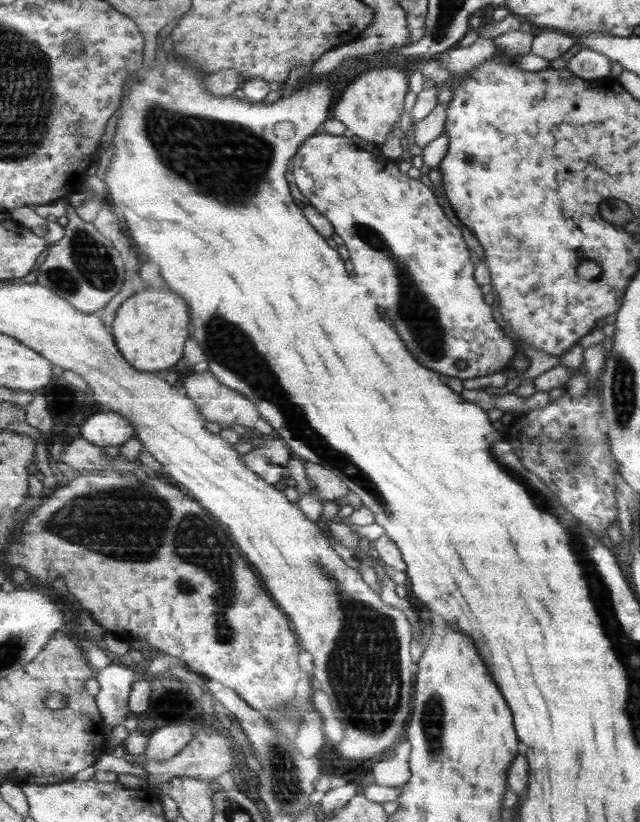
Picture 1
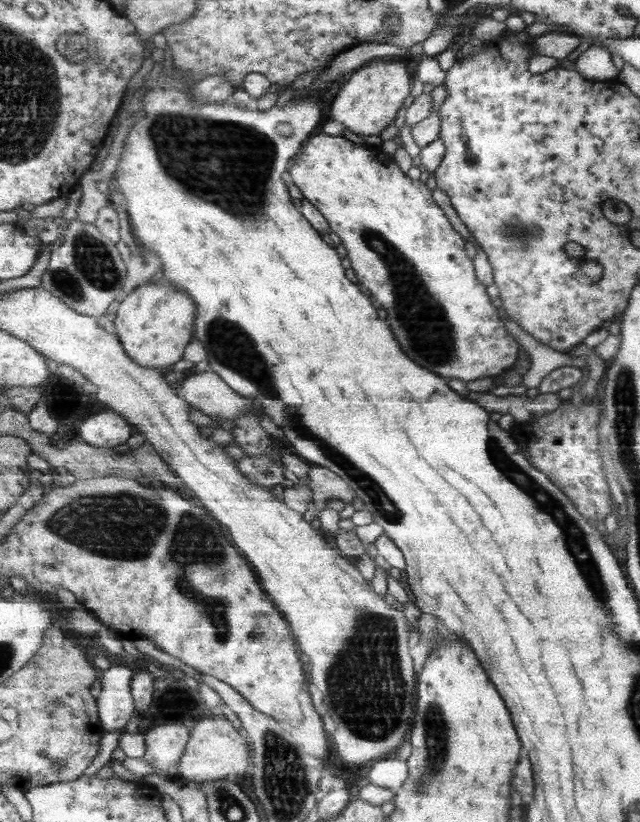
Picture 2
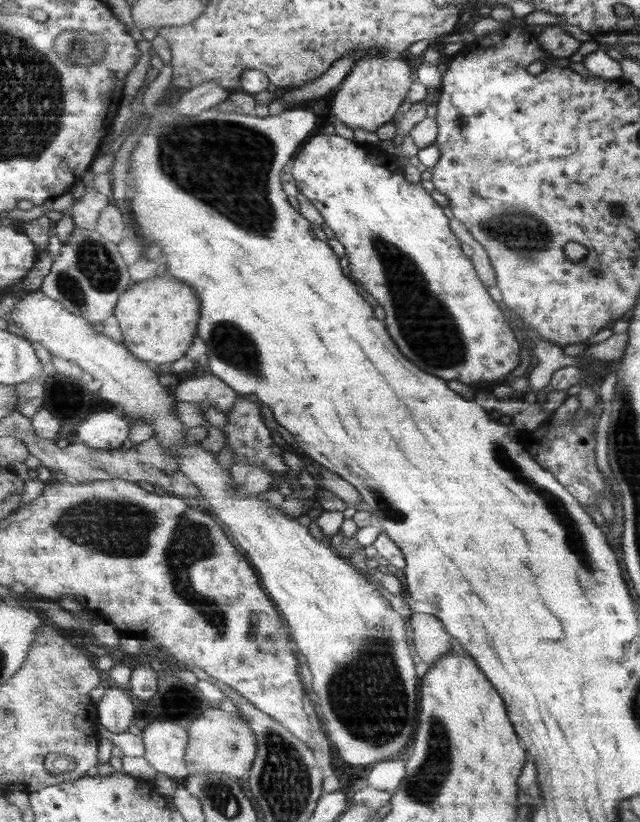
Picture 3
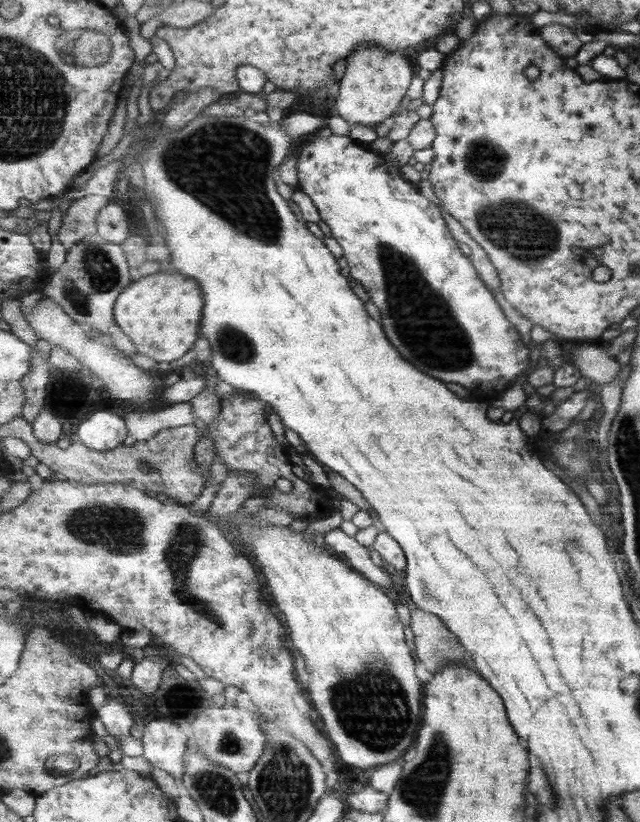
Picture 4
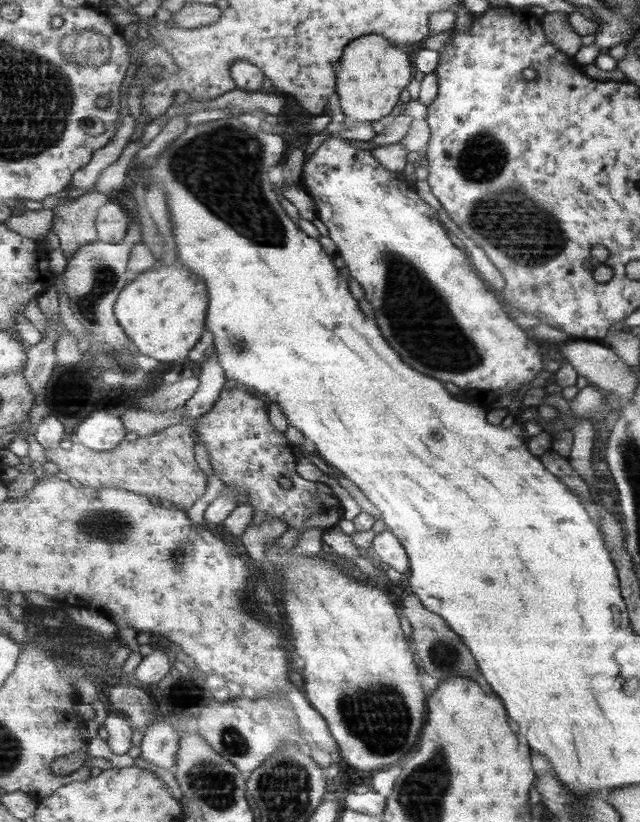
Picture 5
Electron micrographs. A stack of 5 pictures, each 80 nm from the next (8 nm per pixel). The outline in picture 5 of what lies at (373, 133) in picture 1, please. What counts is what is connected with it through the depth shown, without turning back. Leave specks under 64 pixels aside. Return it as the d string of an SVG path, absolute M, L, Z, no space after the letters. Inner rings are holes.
M370 34L356 39L345 48L336 80L340 105L349 121L374 122L389 116L401 103L401 92L411 84L415 70L409 56L389 42L385 35Z

